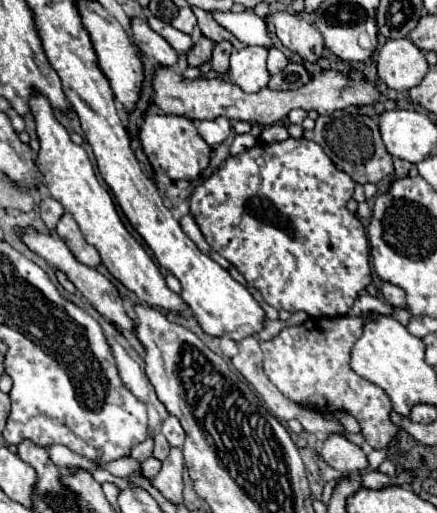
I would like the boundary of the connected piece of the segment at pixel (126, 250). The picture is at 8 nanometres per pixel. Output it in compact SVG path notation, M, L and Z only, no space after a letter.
M33 91L29 97L29 109L35 119L35 131L41 143L37 153L37 169L39 173L43 173L45 187L49 195L57 199L65 207L65 211L71 213L73 219L79 223L87 243L99 251L101 263L107 267L107 271L115 279L119 279L127 289L131 289L139 297L139 301L145 301L151 307L161 307L177 313L181 313L181 309L187 309L183 299L165 285L159 267L151 261L147 251L131 237L131 233L121 223L115 211L115 203L107 187L99 183L85 149L71 141L67 129L55 119L53 107L47 97Z

